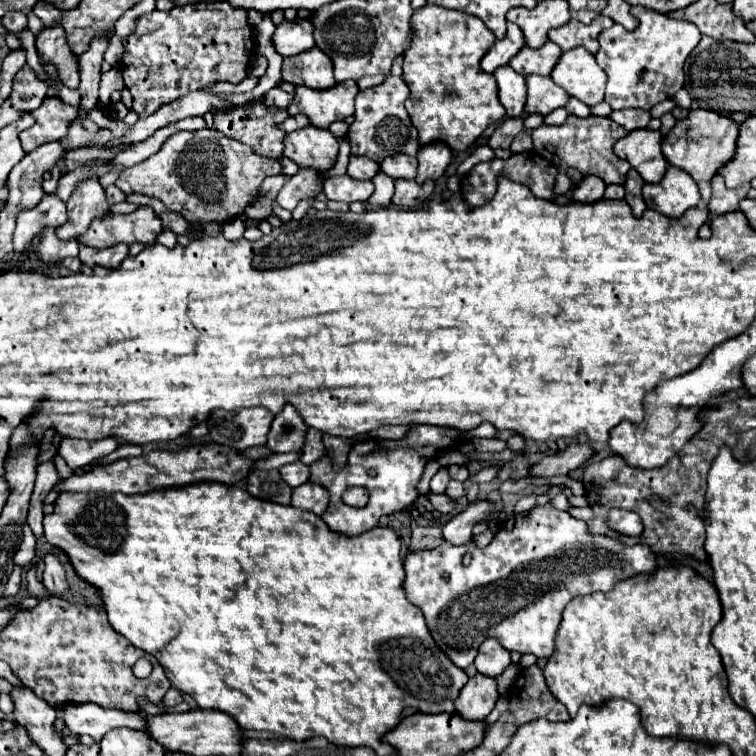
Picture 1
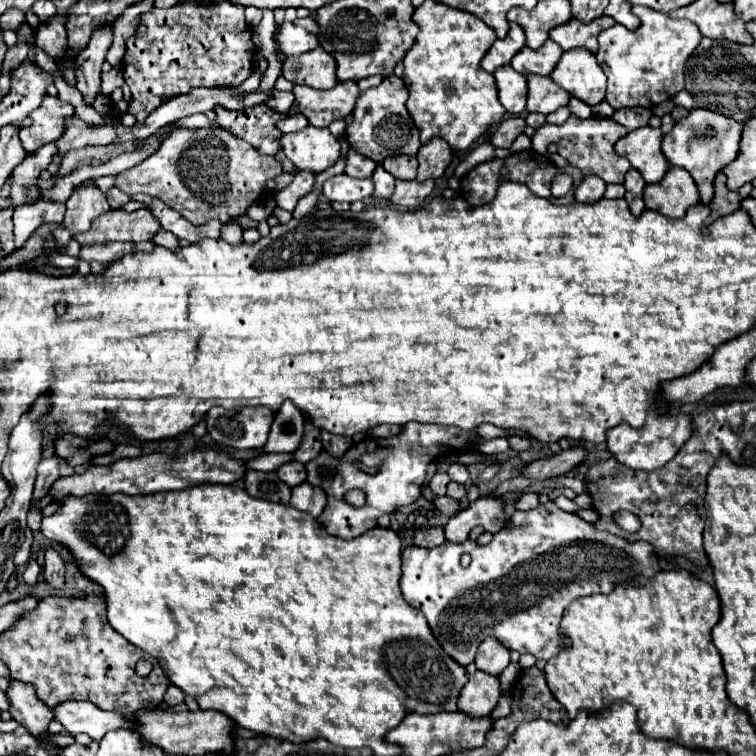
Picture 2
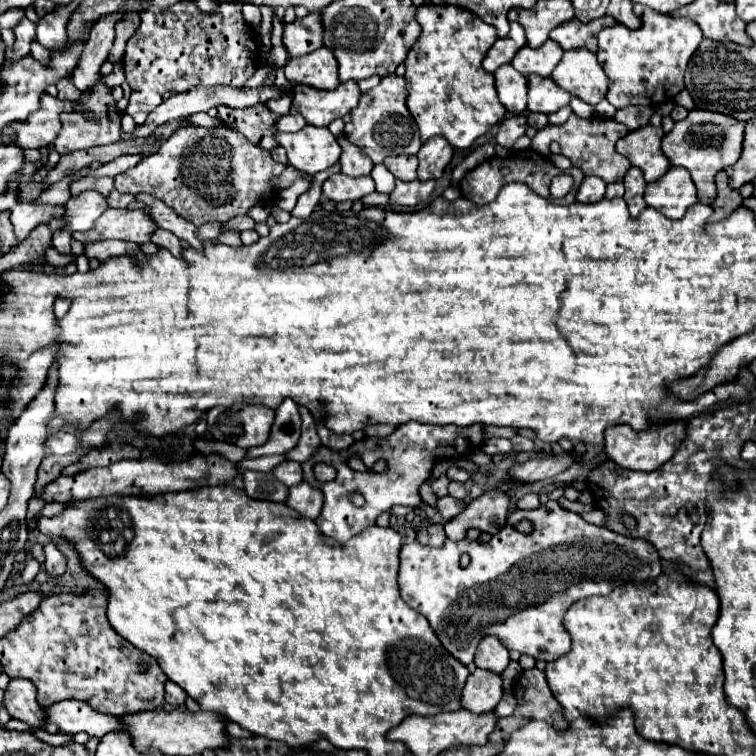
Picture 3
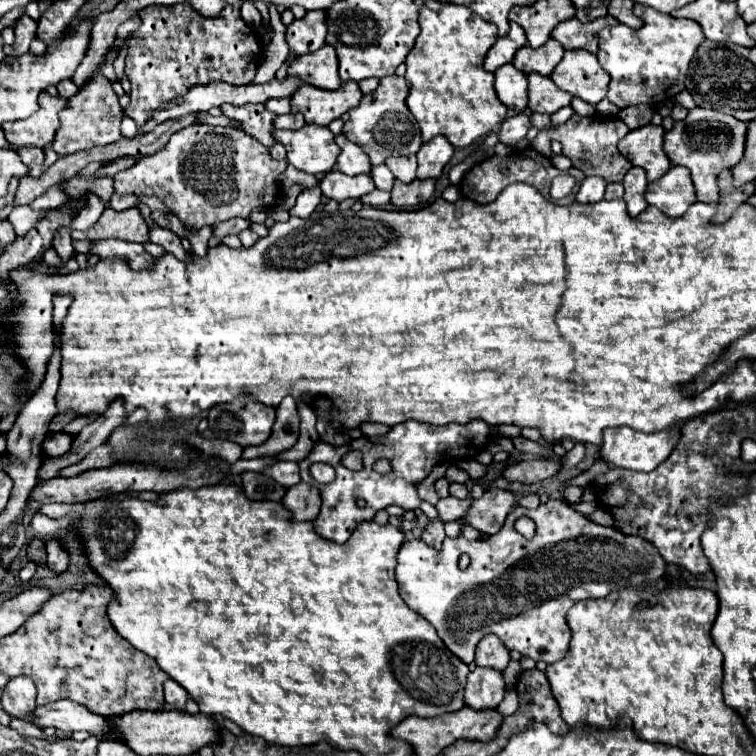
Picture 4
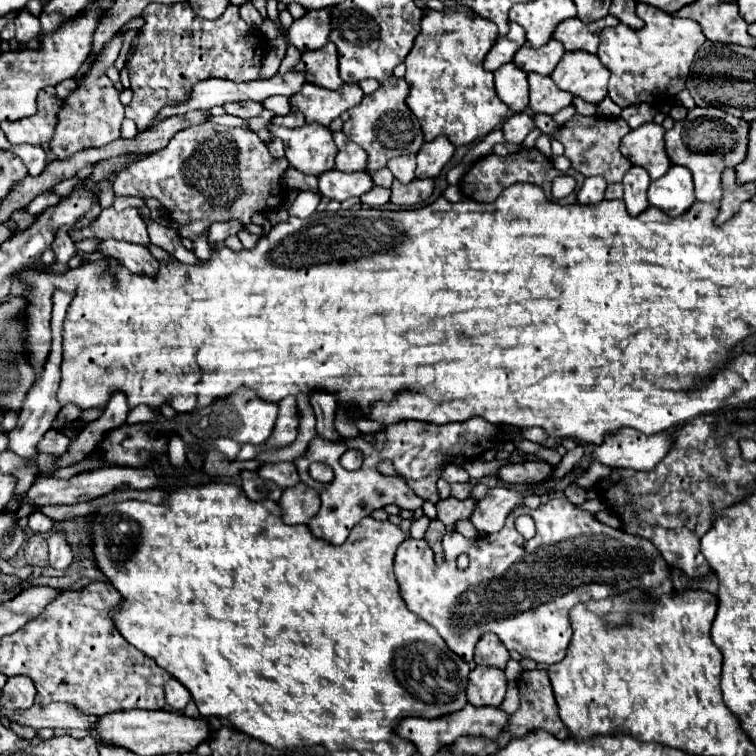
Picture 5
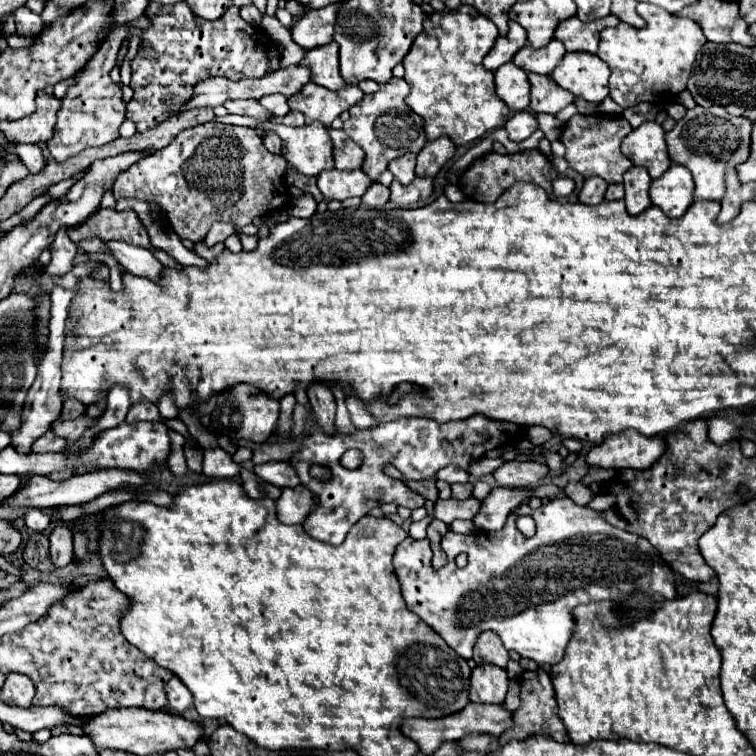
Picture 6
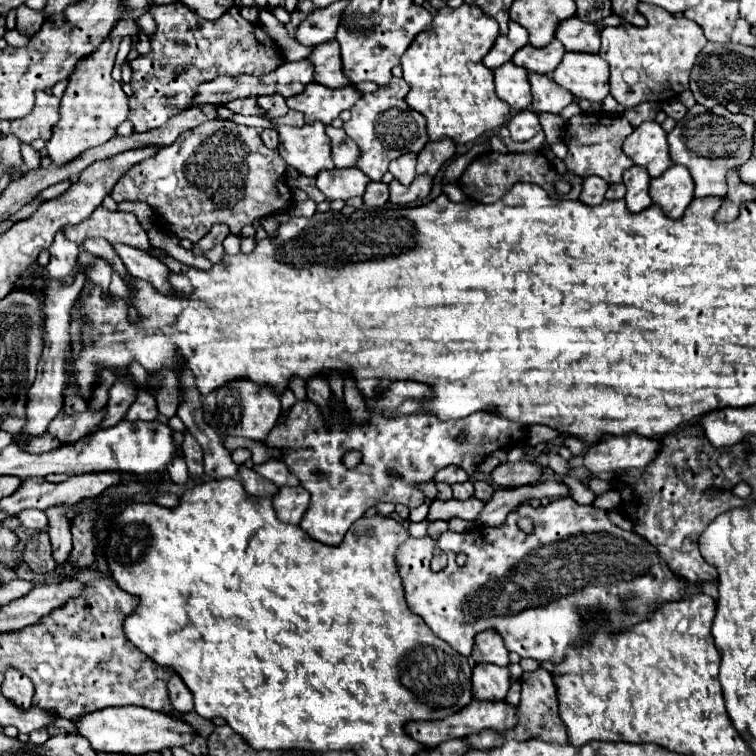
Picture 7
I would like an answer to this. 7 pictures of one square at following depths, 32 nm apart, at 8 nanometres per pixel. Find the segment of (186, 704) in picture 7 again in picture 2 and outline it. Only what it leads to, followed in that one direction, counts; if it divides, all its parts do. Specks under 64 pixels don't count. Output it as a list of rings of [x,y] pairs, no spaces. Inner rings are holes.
[[[170,686],[168,692],[166,692],[166,696],[164,696],[164,702],[166,702],[168,706],[182,704],[182,702],[184,702],[184,692],[182,692],[180,688],[176,688],[176,686]]]

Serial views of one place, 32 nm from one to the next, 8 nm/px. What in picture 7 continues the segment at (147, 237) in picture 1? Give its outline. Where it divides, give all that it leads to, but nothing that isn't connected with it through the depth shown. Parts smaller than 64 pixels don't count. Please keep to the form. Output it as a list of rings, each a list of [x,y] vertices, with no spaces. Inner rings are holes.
[[[102,206],[82,224],[66,226],[64,234],[66,234],[66,238],[70,238],[76,244],[82,244],[86,238],[98,236],[108,242],[132,244],[136,248],[150,250],[148,234],[132,212],[112,212]]]

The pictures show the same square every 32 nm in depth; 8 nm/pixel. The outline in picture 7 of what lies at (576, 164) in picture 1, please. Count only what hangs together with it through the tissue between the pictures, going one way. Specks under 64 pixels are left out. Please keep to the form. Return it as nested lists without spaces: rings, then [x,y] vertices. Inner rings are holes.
[[[604,112],[572,116],[566,124],[566,132],[562,138],[562,142],[568,148],[568,154],[564,158],[568,170],[576,172],[582,178],[600,176],[608,184],[622,182],[624,170],[628,170],[632,166],[632,160],[628,156],[624,156],[624,152],[622,152],[622,142],[628,134],[632,134],[632,130],[634,128],[630,126],[630,122],[624,116],[604,116]]]

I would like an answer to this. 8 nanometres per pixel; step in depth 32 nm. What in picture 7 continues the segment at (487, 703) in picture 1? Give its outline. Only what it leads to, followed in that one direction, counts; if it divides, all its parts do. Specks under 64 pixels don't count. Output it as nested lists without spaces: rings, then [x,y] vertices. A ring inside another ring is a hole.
[[[476,664],[472,672],[472,698],[474,700],[504,700],[510,686],[508,668],[492,664]]]

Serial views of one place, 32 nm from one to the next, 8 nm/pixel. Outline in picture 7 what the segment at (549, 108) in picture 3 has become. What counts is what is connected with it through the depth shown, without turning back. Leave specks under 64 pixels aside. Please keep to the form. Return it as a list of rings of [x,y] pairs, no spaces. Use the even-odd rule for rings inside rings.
[[[528,74],[528,80],[532,86],[532,110],[536,114],[540,112],[560,114],[570,102],[574,102],[574,96],[560,88],[550,76]]]

